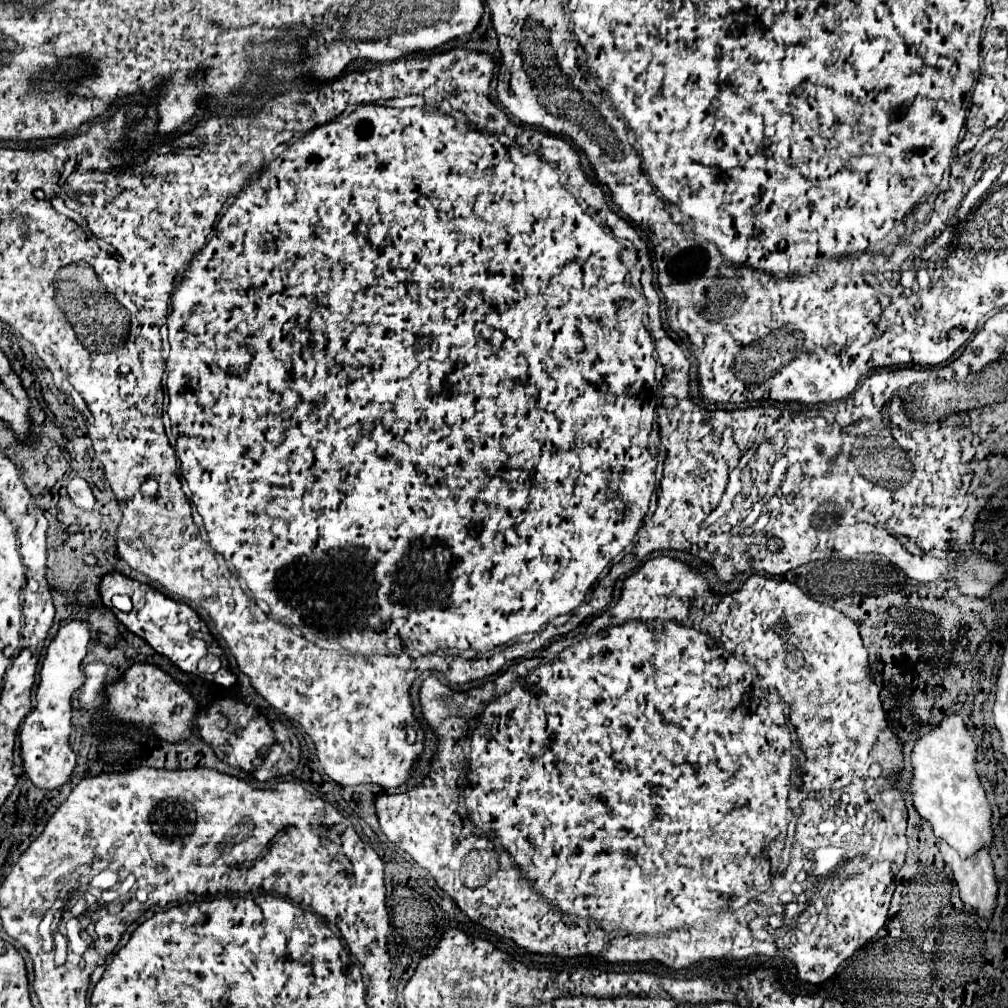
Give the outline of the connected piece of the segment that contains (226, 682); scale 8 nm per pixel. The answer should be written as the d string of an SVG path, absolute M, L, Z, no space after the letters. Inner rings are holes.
M220 668L216 674L212 674L212 680L216 680L216 684L228 688L236 682L236 676L230 672L230 668Z

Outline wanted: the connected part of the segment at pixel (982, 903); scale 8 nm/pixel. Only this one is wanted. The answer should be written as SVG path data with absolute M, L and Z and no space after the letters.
M940 840L940 854L944 862L952 868L954 882L960 890L960 898L978 910L980 916L990 918L996 906L998 884L994 878L992 860L986 848L980 848L970 858L960 858L956 850L952 850L944 840Z

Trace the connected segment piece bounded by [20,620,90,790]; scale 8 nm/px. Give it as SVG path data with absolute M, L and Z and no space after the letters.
M74 620L58 630L42 662L40 686L36 692L36 708L26 716L20 730L20 754L22 754L24 774L40 790L62 788L70 780L76 768L76 754L70 748L70 732L72 732L70 700L74 690L80 688L84 682L84 674L80 672L80 660L86 656L88 640L90 632L86 622Z

